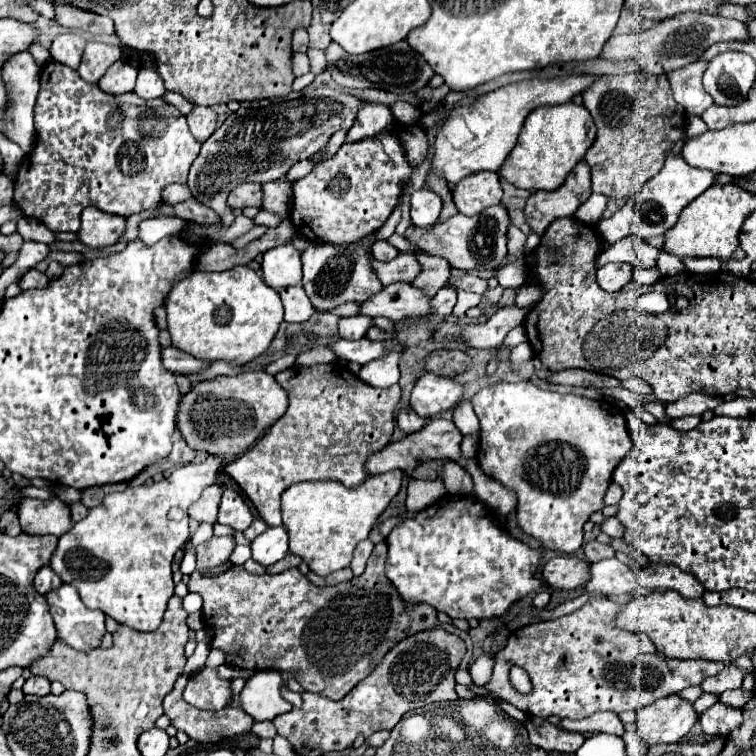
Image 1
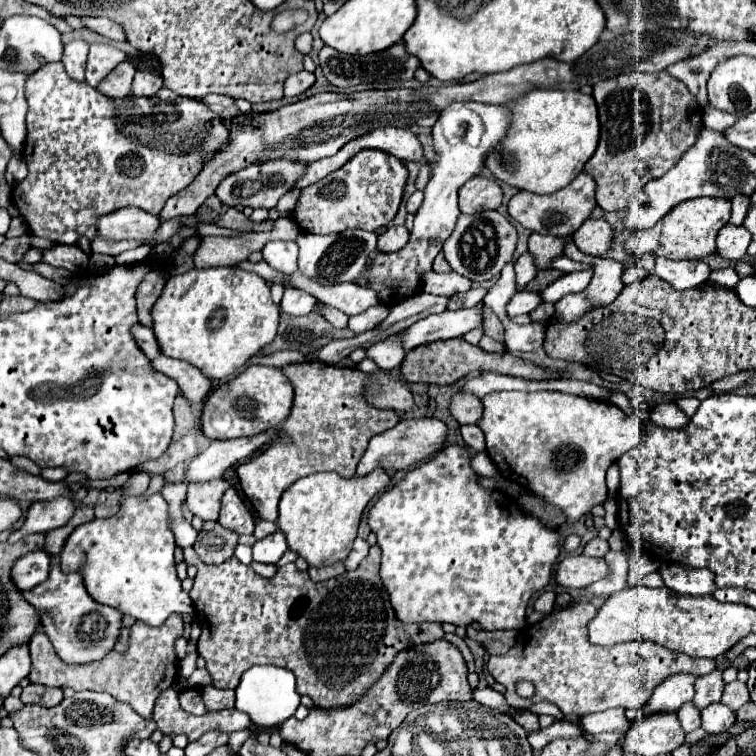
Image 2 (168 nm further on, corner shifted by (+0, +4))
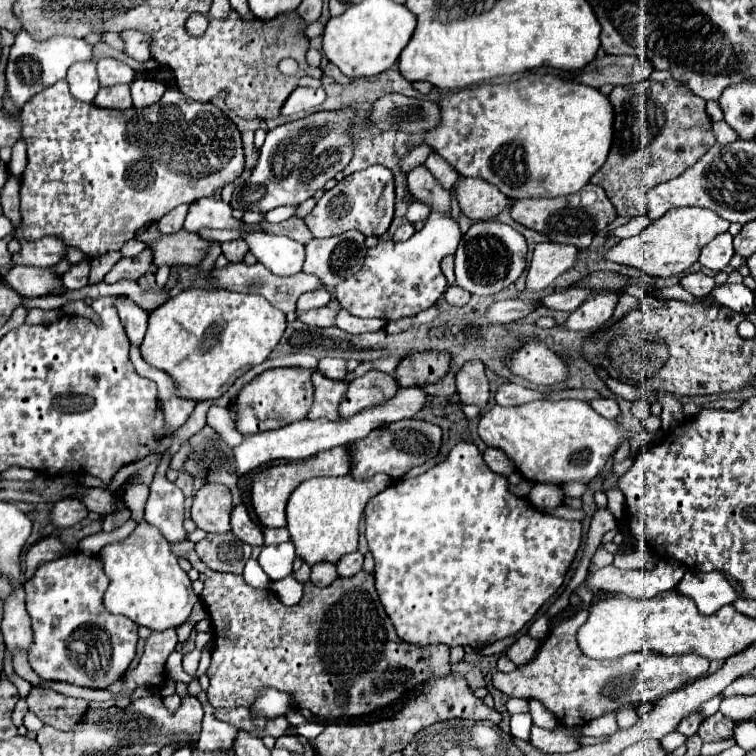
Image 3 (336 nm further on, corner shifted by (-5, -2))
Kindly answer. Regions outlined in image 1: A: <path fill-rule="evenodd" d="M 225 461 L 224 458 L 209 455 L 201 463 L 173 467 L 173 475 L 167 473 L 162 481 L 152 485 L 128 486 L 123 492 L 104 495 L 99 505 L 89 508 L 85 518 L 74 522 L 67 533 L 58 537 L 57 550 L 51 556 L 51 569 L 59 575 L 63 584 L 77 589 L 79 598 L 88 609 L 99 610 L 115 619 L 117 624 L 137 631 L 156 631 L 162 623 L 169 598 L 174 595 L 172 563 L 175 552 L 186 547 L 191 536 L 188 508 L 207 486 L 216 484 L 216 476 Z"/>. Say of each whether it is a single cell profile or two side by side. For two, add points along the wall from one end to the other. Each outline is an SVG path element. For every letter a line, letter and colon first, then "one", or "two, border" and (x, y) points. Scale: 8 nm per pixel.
A: one

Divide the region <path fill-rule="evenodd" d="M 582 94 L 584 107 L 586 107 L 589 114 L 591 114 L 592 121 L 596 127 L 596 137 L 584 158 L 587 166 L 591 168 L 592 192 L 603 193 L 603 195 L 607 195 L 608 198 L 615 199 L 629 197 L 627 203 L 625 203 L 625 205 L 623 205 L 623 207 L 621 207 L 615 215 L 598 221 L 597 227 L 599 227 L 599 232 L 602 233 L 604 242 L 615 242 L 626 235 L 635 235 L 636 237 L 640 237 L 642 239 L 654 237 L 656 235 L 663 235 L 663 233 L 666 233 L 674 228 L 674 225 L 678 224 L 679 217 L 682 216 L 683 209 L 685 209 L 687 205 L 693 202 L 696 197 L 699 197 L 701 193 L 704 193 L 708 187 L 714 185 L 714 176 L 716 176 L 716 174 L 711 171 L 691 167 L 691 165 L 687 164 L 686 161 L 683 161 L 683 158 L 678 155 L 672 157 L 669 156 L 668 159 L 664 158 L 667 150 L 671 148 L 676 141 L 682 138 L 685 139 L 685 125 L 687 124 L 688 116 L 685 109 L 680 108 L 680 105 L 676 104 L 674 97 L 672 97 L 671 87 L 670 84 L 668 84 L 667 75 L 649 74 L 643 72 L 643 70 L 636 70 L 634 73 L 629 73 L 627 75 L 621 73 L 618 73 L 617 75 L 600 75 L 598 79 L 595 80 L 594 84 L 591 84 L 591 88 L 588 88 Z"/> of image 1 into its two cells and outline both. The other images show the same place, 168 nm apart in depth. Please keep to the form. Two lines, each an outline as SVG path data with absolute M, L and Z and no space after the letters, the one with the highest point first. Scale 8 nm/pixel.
M643 70L617 75L600 75L591 88L583 94L583 104L591 114L596 127L596 137L589 147L584 161L591 168L592 192L603 193L608 198L630 197L641 189L661 171L664 156L676 141L685 139L687 116L672 97L666 74L649 74Z
M678 155L669 156L664 161L661 171L647 181L639 193L630 196L615 215L598 221L597 227L604 242L615 242L626 235L635 235L642 239L663 235L678 224L679 217L687 205L714 185L714 176L716 174L711 171L691 167Z

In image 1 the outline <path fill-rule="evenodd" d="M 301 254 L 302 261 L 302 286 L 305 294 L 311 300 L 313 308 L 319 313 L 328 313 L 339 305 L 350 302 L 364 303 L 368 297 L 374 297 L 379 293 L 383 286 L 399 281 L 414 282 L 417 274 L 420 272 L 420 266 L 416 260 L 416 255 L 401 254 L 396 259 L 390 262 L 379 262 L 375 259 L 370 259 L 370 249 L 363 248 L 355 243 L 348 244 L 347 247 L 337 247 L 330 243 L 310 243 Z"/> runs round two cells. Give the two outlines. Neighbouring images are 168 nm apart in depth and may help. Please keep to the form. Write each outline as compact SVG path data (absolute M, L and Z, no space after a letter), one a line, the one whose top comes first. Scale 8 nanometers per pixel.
M310 243L304 250L301 254L302 286L316 312L328 313L338 308L339 305L350 302L364 303L368 297L374 297L376 293L379 293L383 289L384 285L379 281L371 267L369 248L360 247L355 245L355 243L348 244L347 247L337 247L330 243Z
M399 253L396 259L387 263L370 259L370 264L384 286L399 281L414 282L420 272L416 255L410 254Z

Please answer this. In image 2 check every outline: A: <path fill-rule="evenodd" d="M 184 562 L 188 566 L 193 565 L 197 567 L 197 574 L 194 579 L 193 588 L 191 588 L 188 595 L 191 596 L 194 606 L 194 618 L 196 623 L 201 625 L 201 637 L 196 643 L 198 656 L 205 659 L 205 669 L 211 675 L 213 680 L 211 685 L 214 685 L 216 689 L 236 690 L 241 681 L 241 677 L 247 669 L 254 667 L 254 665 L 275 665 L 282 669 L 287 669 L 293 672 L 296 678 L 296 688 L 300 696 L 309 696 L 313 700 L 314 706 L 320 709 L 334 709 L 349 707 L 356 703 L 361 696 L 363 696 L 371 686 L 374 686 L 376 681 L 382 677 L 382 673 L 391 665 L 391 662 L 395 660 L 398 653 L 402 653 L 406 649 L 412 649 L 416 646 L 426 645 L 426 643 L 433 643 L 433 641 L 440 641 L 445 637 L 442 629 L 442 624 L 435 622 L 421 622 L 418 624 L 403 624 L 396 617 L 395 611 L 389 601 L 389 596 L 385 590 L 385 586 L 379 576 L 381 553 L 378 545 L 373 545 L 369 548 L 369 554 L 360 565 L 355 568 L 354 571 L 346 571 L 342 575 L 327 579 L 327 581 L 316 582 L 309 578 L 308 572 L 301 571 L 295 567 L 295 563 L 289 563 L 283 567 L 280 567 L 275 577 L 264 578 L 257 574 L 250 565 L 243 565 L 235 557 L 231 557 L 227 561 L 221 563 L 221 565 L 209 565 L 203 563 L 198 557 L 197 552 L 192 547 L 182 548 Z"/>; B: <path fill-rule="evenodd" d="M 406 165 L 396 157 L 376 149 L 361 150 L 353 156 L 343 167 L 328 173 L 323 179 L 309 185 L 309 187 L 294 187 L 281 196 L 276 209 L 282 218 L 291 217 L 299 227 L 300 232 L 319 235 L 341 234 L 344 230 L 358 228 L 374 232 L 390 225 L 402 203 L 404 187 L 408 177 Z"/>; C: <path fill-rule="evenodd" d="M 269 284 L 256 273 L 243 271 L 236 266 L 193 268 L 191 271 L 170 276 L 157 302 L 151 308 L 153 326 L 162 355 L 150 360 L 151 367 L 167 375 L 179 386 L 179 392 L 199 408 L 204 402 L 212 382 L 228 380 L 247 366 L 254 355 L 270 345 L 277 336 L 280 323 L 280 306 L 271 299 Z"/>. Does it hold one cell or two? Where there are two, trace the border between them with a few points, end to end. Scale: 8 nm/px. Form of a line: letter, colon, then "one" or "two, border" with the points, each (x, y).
A: one
B: two, border (304, 188), (292, 208), (291, 216)
C: two, border (162, 355), (164, 354), (192, 364), (211, 382)

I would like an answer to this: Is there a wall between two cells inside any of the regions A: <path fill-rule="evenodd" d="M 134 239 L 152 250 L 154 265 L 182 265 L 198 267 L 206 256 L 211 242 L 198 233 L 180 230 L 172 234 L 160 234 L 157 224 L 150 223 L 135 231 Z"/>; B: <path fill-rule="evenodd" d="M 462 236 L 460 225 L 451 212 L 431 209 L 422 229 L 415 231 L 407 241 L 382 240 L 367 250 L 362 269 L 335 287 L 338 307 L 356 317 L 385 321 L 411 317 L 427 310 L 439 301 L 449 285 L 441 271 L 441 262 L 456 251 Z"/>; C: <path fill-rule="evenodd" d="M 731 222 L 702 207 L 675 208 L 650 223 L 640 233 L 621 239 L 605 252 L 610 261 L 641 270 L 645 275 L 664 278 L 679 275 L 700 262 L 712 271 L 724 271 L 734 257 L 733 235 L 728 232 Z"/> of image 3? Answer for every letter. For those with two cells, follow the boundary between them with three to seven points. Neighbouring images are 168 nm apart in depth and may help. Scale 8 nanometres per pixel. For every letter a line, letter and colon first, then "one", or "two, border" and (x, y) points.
A: one
B: one
C: two, border (727, 232), (717, 234), (701, 250), (698, 260)

